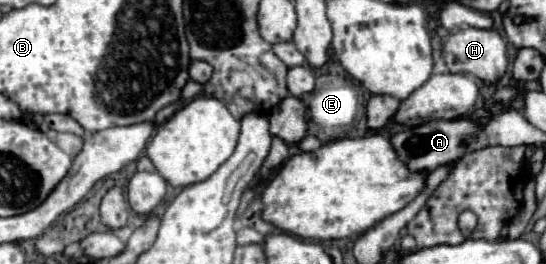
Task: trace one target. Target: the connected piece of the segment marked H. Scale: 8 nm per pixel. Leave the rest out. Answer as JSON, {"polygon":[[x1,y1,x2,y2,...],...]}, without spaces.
{"polygon":[[465,28,447,38,443,48,443,58,447,62,449,72,459,74,473,74,485,84,495,84,507,70,507,56,505,56,505,42,495,30,479,30,479,28]]}

